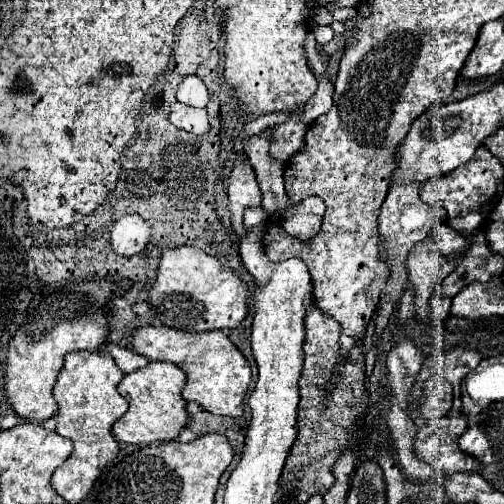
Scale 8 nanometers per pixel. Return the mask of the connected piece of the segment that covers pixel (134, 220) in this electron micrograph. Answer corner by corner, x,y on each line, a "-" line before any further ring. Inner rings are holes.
137,213
119,217
111,227
113,251
125,257
141,253
149,243
149,225

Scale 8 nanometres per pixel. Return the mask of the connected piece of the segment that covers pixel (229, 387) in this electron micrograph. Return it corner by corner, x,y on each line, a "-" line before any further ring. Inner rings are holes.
141,327
133,335
133,349
149,361
169,361
183,369
187,383
181,395
185,401
193,401
213,415
243,415
243,399
251,383
251,369
223,331
183,333
169,327

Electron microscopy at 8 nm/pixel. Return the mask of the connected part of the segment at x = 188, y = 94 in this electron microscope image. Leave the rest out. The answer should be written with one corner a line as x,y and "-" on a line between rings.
187,75
177,87
177,101
189,107
205,107
209,101
205,83
197,75

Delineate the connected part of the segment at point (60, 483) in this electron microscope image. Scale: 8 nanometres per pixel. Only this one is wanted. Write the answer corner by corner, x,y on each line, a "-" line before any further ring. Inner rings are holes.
75,351
65,357
65,365
53,387
53,397
59,405
57,411
57,433
71,439
75,447
71,457
53,471
51,487
69,503
81,503
99,473
107,463
111,463
117,453
117,441
111,435
111,425
127,411
127,401
119,395
117,385
123,379
123,371
115,365
113,357
101,351

